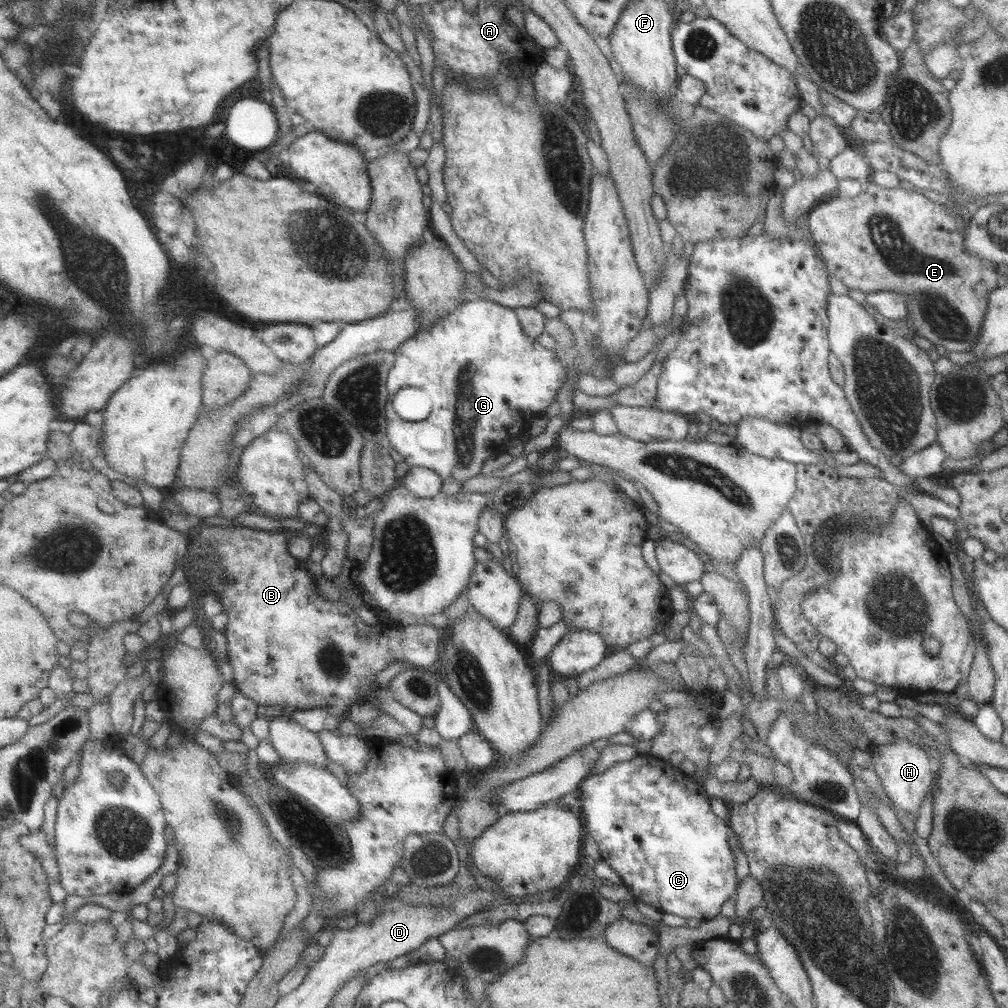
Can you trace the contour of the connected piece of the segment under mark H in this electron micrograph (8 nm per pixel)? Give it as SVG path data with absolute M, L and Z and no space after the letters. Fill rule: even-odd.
M897 740L871 749L871 768L877 772L886 796L898 810L908 816L918 816L934 781L934 764L926 751L915 742Z

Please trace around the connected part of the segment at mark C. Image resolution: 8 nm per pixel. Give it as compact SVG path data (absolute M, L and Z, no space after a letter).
M646 748L640 754L629 761L614 764L601 774L590 774L579 785L580 812L586 817L586 828L598 843L601 860L607 862L610 868L623 881L623 888L633 894L635 901L652 906L660 913L673 914L684 919L696 918L698 921L710 921L721 914L721 907L736 893L737 875L735 870L734 856L730 849L728 837L731 826L726 820L718 818L711 809L714 801L706 794L703 785L698 784L692 775L686 774L680 767L672 765L668 759L656 757L648 752Z

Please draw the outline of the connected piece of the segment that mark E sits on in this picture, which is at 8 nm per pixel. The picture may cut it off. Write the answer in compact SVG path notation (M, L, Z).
M870 181L866 182L865 185L866 187L860 192L860 195L854 198L835 197L830 202L820 202L809 212L807 223L811 232L811 238L814 239L817 248L820 249L820 254L826 260L828 272L839 278L850 291L860 291L861 293L864 292L864 294L890 291L903 294L903 297L907 298L909 304L908 318L915 324L919 338L928 338L928 340L932 340L930 342L932 346L944 346L948 352L970 352L981 333L981 326L983 325L984 315L987 313L990 293L1000 286L1000 277L996 272L997 265L993 262L982 260L979 256L965 252L963 243L966 230L965 223L960 215L948 212L945 205L928 200L922 193L920 194L914 191L912 187L906 185L896 188L884 188Z

